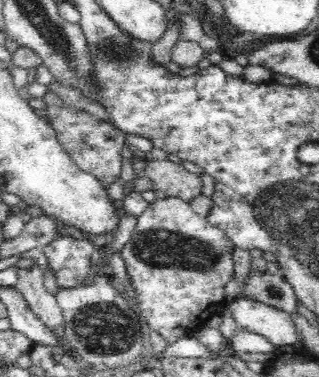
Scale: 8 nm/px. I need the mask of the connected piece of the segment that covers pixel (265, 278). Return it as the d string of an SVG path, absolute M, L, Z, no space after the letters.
M252 270L246 278L240 296L265 303L268 306L299 314L298 299L295 289L279 274L261 273Z

